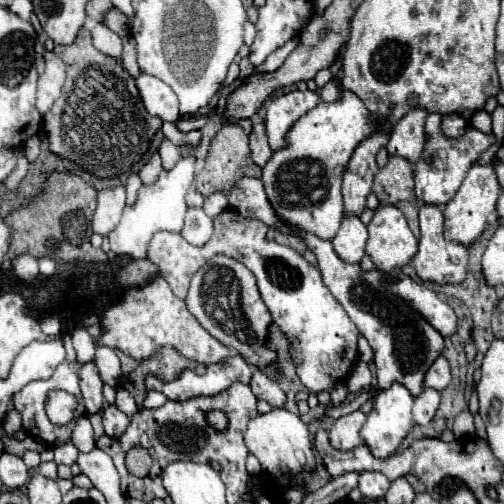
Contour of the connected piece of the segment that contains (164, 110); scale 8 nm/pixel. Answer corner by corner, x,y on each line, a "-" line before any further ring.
141,74
137,78
137,88
141,92
143,104
149,114
159,116
169,122
179,120
179,100
177,100
175,92
163,80
159,80
151,74

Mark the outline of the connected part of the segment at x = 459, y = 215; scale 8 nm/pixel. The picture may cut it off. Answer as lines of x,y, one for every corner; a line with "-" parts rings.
473,164
461,184
461,188
457,190
455,198
443,206
443,216
445,216
445,236
447,240
455,240
463,246
473,244
481,232
485,230
487,224
487,216
495,210
497,198
501,194
501,186
497,182
497,174
493,170
493,166
481,166
481,164

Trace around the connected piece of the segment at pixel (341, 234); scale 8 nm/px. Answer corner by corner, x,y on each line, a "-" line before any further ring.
345,216
337,236
331,242
341,260
347,260
349,264
357,264
365,256
367,238
369,236
365,224
355,216

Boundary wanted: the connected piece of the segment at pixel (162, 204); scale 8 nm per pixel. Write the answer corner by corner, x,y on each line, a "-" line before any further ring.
193,156
181,158
173,170
163,170
155,184
143,186
139,190
135,206
125,208
117,228
107,236
111,242
111,250
117,256
129,256
133,260
147,258
147,248
149,248
151,236
155,232
163,232
163,230
165,232
181,232
183,218
187,212
185,194
187,194
189,186
193,184
193,170
195,170
195,158

